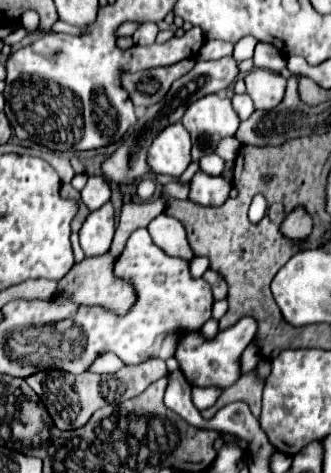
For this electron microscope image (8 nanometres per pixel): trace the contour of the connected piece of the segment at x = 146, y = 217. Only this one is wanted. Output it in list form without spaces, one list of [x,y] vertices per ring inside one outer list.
[[[157,198],[153,202],[129,202],[129,204],[123,204],[121,220],[119,220],[119,226],[115,230],[115,238],[113,238],[113,244],[111,244],[109,252],[113,256],[119,256],[123,252],[123,246],[125,246],[127,238],[131,236],[131,232],[137,230],[137,228],[145,228],[163,210],[165,210],[165,200],[163,198]]]

